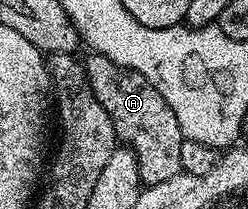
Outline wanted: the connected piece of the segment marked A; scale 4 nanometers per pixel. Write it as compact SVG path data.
M91 53L88 56L85 66L93 97L97 97L97 101L101 101L101 109L109 113L116 140L137 157L140 184L152 187L180 175L183 171L181 145L184 138L181 125L177 125L177 117L173 117L173 109L169 109L165 97L161 97L161 93L157 93L157 89L153 89L141 73L119 67L104 55Z

